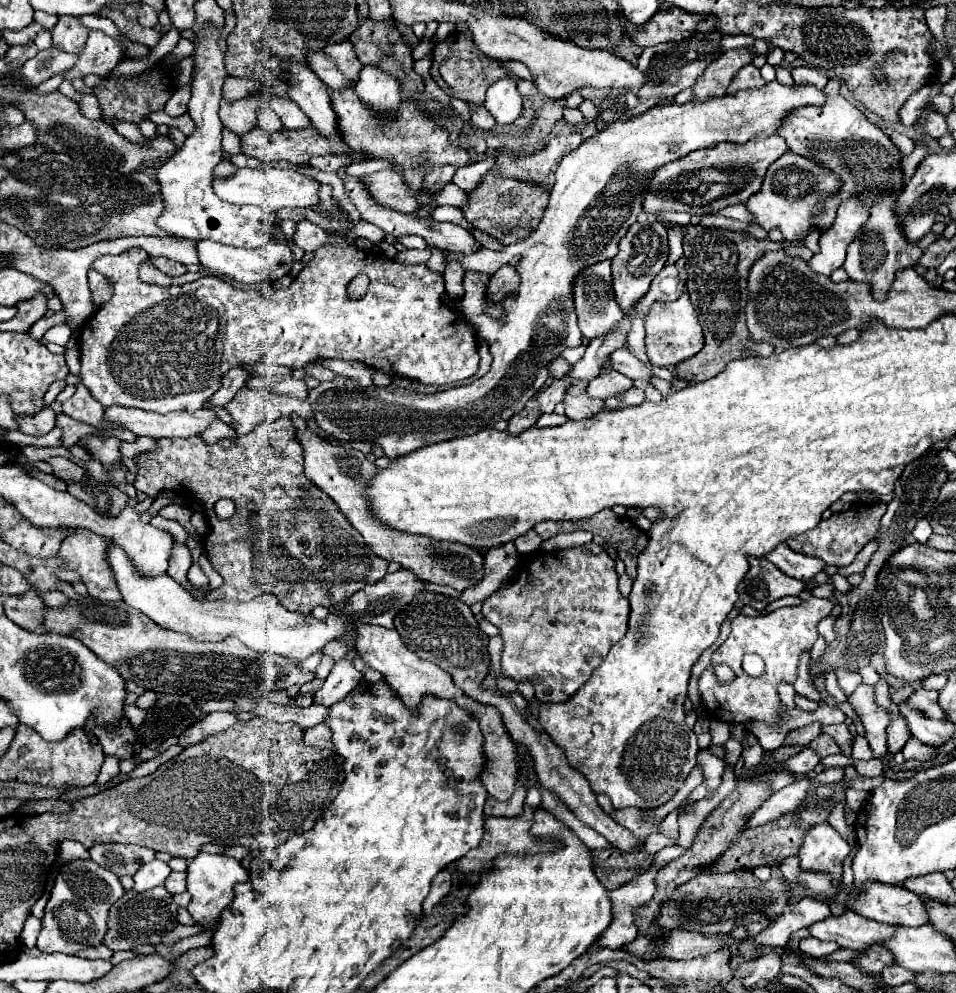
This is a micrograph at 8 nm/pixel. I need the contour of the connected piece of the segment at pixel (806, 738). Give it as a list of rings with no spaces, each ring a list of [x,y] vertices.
[[[814,724],[814,726],[806,726],[806,728],[800,728],[800,730],[794,730],[788,734],[786,738],[786,744],[794,744],[794,742],[802,742],[802,744],[808,744],[812,742],[816,736],[820,736],[822,732],[822,724]]]

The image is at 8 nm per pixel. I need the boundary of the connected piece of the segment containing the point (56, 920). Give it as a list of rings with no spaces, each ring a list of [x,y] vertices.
[[[74,860],[62,866],[52,896],[44,910],[44,928],[38,936],[38,950],[52,954],[74,954],[82,948],[100,946],[108,932],[108,912],[112,904],[124,894],[124,888],[114,872],[100,868],[92,860]]]

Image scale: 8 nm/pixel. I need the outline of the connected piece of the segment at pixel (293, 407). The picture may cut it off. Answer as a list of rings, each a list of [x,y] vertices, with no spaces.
[[[242,388],[224,408],[232,416],[232,428],[238,432],[256,426],[260,420],[276,420],[280,416],[290,416],[292,412],[296,412],[304,420],[312,418],[312,410],[306,400],[302,402],[282,394],[276,396],[276,392],[270,388]]]

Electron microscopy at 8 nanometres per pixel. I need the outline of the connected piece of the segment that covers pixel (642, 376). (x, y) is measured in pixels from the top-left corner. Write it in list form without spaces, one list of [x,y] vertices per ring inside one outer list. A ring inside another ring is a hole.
[[[626,346],[620,348],[620,350],[616,350],[616,352],[612,352],[610,358],[612,358],[612,366],[620,374],[624,374],[624,376],[628,376],[632,380],[644,380],[646,384],[650,384],[652,370],[646,364],[642,364]]]

